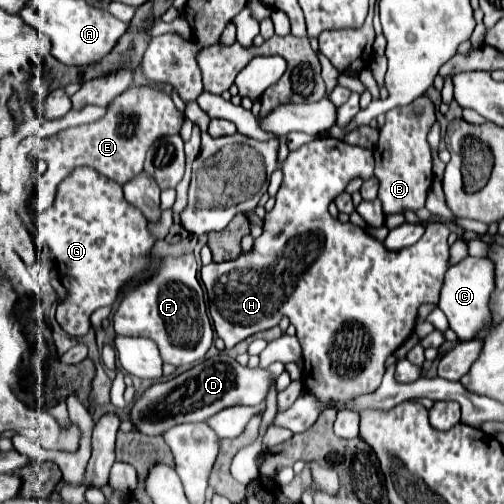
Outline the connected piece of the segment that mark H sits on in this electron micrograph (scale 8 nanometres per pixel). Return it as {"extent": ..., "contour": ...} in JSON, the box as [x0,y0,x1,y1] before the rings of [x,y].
{"extent":[201,137,449,409],"contour":[[[319,137],[319,139],[313,139],[311,143],[301,145],[295,151],[289,151],[289,155],[283,161],[281,169],[283,169],[283,183],[281,183],[281,187],[277,191],[275,207],[273,207],[273,211],[269,211],[265,215],[263,235],[259,239],[255,239],[253,251],[239,255],[235,261],[223,261],[223,263],[203,265],[201,275],[203,275],[203,283],[205,283],[205,289],[207,289],[207,295],[209,295],[209,313],[211,313],[211,319],[213,319],[215,333],[223,339],[225,349],[231,349],[231,347],[235,347],[243,339],[247,339],[247,337],[251,337],[251,335],[255,335],[259,331],[265,331],[278,325],[281,317],[287,315],[289,321],[295,325],[299,343],[303,347],[303,363],[305,363],[303,365],[303,387],[305,387],[305,391],[309,391],[311,395],[315,395],[327,407],[333,407],[335,403],[339,403],[339,409],[345,409],[345,405],[349,401],[357,399],[359,395],[371,393],[371,385],[381,385],[381,369],[385,369],[387,357],[393,355],[413,335],[413,331],[415,331],[417,307],[423,305],[423,303],[427,303],[427,301],[437,301],[439,289],[443,285],[443,275],[445,275],[447,263],[449,263],[449,243],[447,243],[449,229],[447,229],[447,225],[427,225],[423,237],[415,245],[405,247],[401,251],[387,251],[381,241],[375,241],[375,237],[369,237],[361,227],[355,227],[353,223],[341,223],[341,221],[333,219],[329,215],[329,211],[327,211],[329,201],[335,199],[347,187],[347,183],[353,177],[369,179],[373,175],[373,151],[369,151],[369,149],[353,147],[353,145],[349,145],[349,143],[341,141],[341,139],[333,139],[333,137]]]}

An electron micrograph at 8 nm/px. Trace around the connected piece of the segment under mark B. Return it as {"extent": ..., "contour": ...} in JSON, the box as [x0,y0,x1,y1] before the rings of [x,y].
{"extent":[375,95,435,215],"contour":[[[425,95],[415,99],[411,105],[395,107],[385,113],[385,125],[375,147],[375,177],[379,179],[379,201],[383,203],[385,215],[419,211],[425,207],[427,191],[433,181],[427,133],[435,119],[435,107]]]}

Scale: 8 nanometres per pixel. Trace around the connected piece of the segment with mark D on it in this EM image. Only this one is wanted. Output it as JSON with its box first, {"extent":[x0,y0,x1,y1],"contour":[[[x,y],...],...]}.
{"extent":[129,353,281,437],"contour":[[[219,353],[169,381],[159,381],[147,387],[147,391],[143,391],[143,395],[139,395],[135,403],[129,407],[129,419],[135,431],[157,437],[179,423],[207,421],[207,417],[231,405],[261,403],[267,397],[271,379],[277,379],[279,375],[281,375],[281,363],[273,363],[269,369],[259,369],[259,367],[249,369],[239,365],[225,353]]]}

